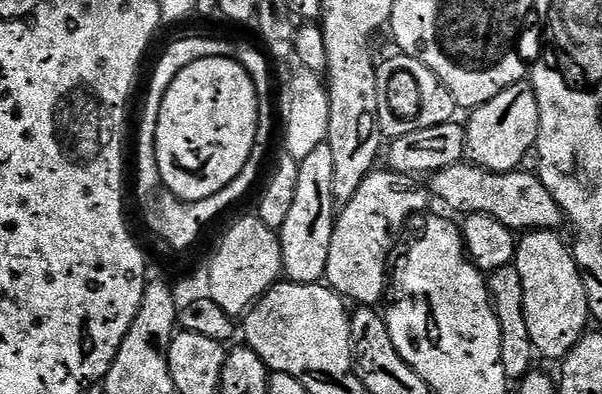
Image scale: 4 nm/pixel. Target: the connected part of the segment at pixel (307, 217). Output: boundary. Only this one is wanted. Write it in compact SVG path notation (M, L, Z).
M325 143L310 152L300 162L298 191L294 191L294 203L290 216L278 230L283 276L294 283L314 285L325 280L326 259L330 259L330 239L336 226L338 206L334 199L334 154Z

